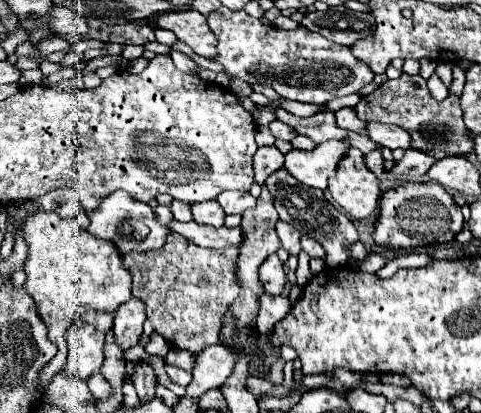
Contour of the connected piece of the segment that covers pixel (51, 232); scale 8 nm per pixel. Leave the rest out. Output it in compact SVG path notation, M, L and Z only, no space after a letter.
M38 210L24 222L24 238L28 242L28 258L24 264L26 292L36 302L42 320L48 326L50 340L58 346L58 354L38 374L38 392L44 394L48 382L66 362L66 328L80 314L80 308L114 312L122 302L130 300L132 276L124 268L124 258L112 240L94 238L72 220L60 218L56 212Z

